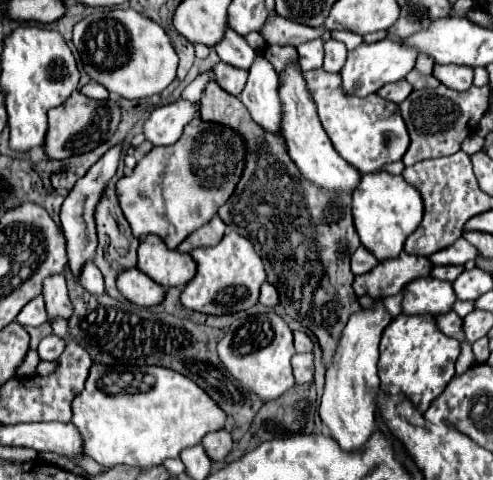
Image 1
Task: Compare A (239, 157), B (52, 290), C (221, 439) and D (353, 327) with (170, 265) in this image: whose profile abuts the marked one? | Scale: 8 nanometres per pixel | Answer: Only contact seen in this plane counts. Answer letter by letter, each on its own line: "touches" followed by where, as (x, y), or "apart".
A: touches (161, 239)
B: apart
C: apart
D: apart

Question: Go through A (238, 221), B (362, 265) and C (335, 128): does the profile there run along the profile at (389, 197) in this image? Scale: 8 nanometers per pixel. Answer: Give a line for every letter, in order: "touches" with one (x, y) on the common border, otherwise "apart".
A: touches (353, 220)
B: touches (370, 251)
C: touches (372, 172)

